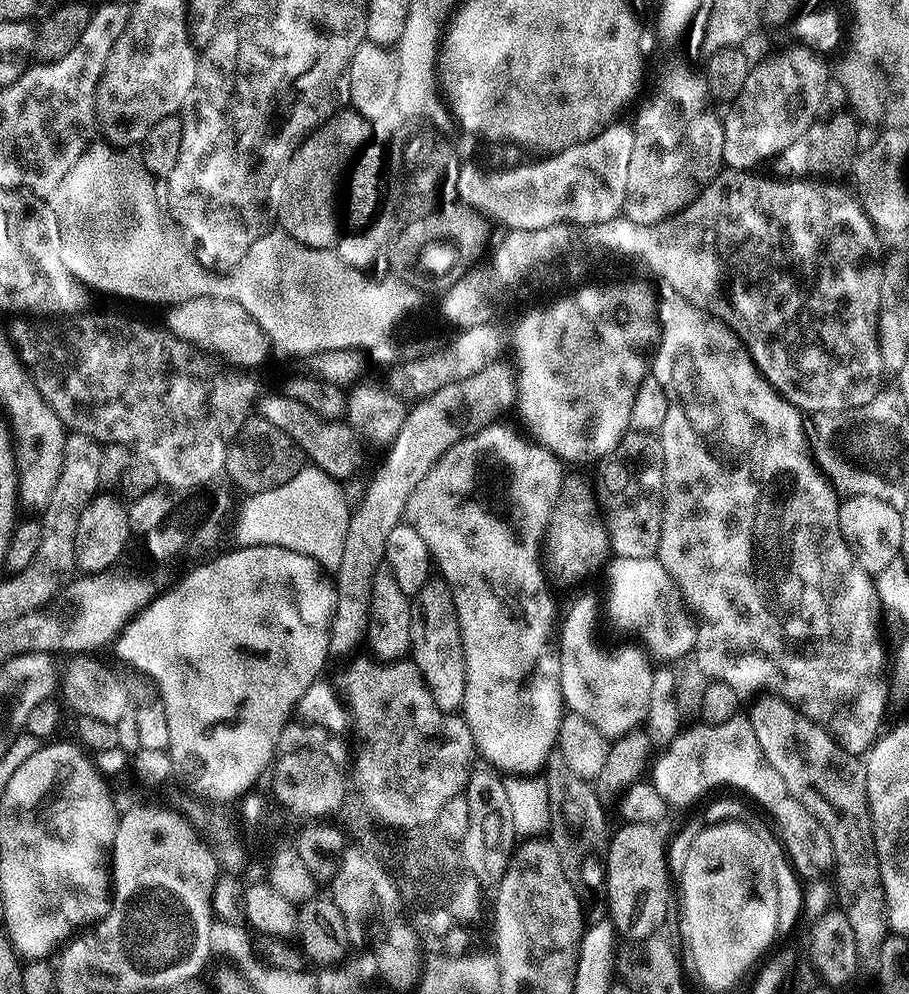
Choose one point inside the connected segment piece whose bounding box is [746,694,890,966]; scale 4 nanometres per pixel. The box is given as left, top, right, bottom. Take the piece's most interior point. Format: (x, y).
(815, 768)

